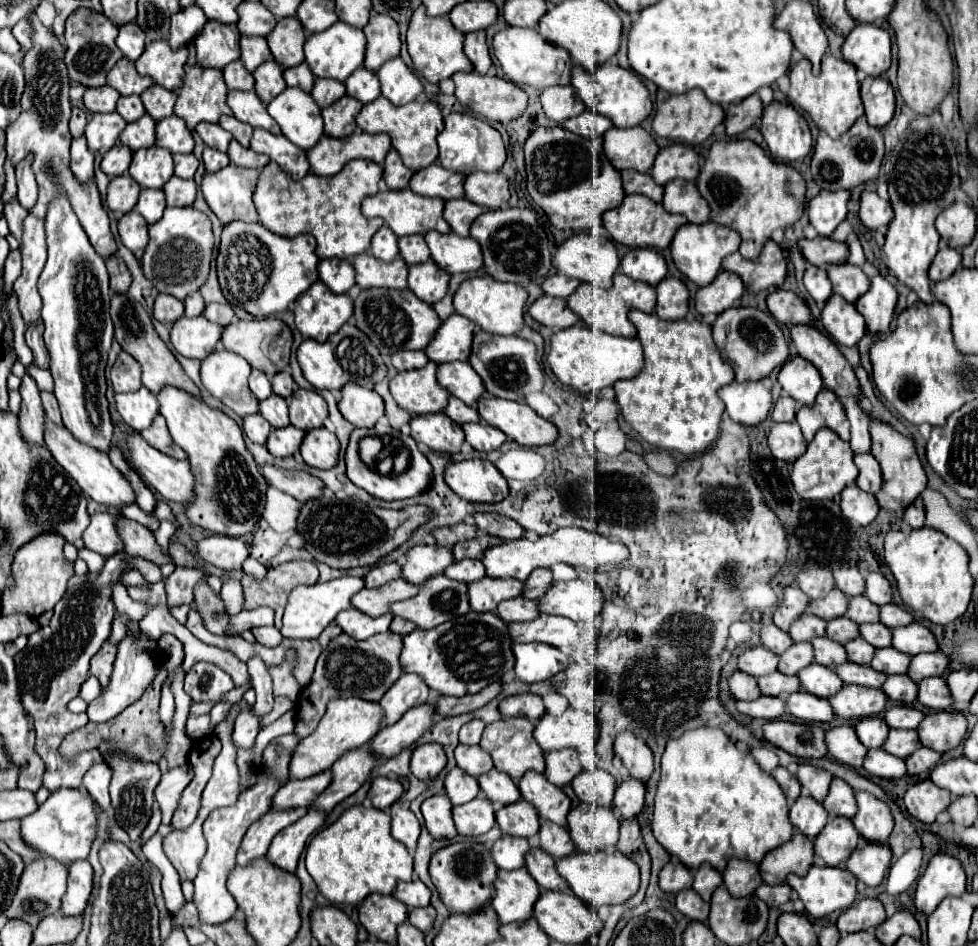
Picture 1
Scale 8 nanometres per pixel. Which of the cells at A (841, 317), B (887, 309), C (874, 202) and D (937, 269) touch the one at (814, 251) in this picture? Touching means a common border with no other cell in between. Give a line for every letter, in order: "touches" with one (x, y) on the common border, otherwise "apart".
A: apart
B: apart
C: apart
D: apart

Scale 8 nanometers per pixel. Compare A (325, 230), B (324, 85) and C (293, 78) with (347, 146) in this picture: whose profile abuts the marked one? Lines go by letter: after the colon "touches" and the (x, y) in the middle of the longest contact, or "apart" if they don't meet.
A: touches (345, 165)
B: apart
C: apart

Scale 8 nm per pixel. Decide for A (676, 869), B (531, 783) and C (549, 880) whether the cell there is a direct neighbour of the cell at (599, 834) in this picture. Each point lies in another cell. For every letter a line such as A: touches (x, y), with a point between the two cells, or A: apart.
A: apart
B: touches (566, 818)
C: apart

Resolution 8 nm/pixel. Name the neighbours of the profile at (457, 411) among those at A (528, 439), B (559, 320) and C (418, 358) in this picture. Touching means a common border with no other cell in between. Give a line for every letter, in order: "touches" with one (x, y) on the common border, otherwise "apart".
A: touches (478, 412)
B: apart
C: apart

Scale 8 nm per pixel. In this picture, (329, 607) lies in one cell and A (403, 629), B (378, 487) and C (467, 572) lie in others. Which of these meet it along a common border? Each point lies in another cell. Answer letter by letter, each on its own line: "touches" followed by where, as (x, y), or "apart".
A: apart
B: apart
C: apart

